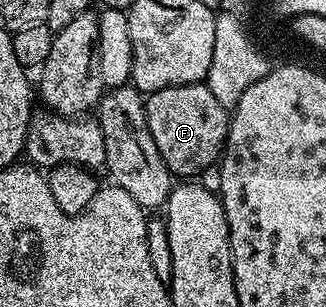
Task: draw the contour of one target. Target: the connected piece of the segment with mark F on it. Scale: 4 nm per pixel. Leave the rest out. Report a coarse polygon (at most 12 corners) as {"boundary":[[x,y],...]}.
{"boundary":[[208,83],[144,97],[177,178],[218,163],[230,113]]}

